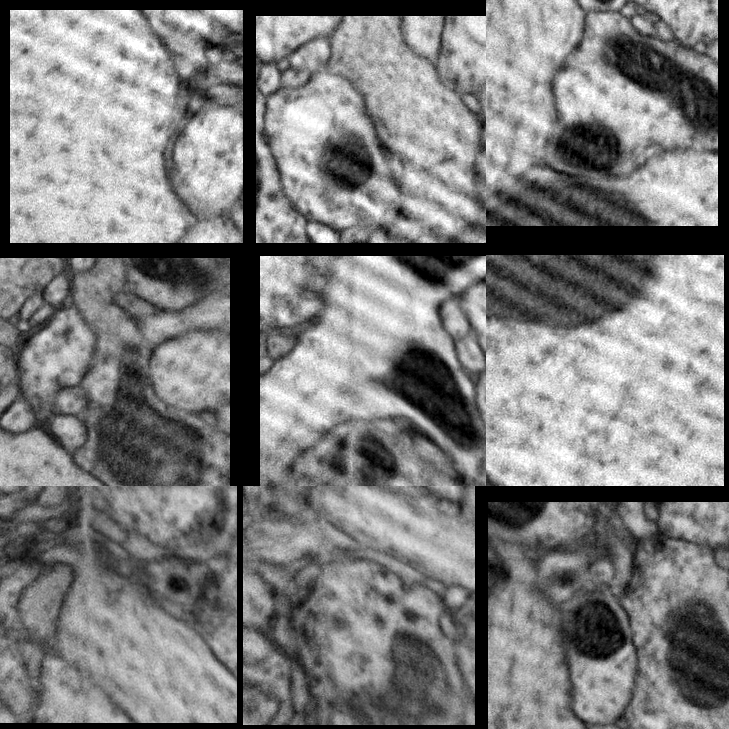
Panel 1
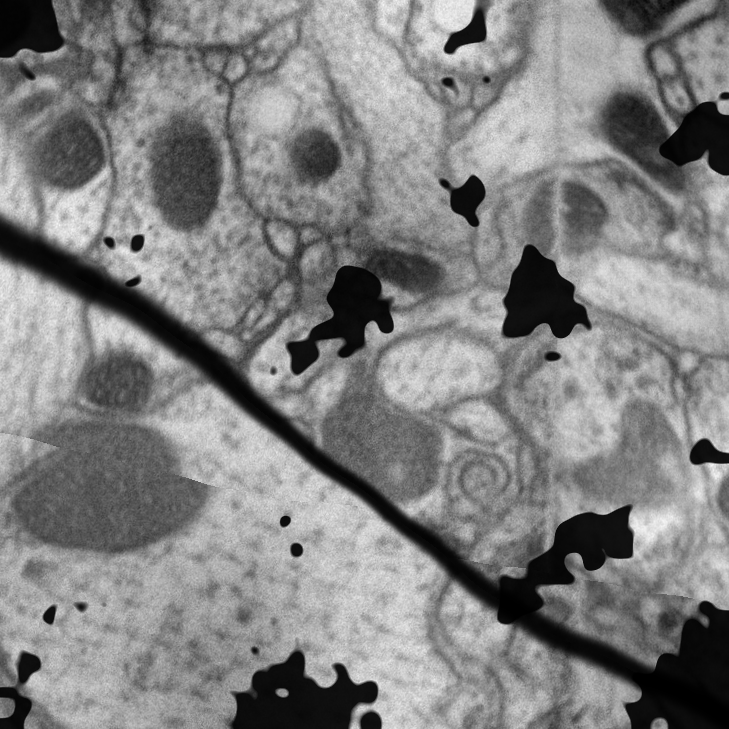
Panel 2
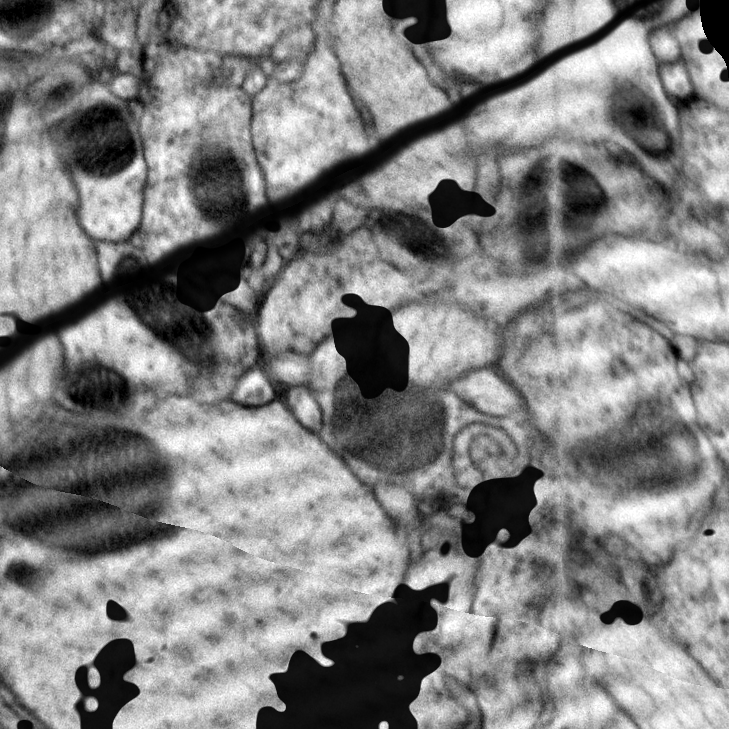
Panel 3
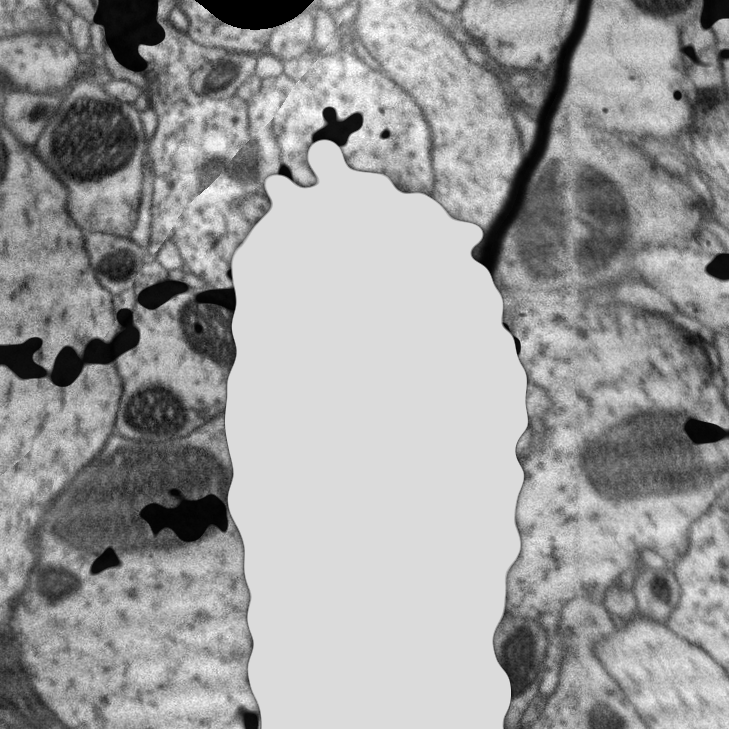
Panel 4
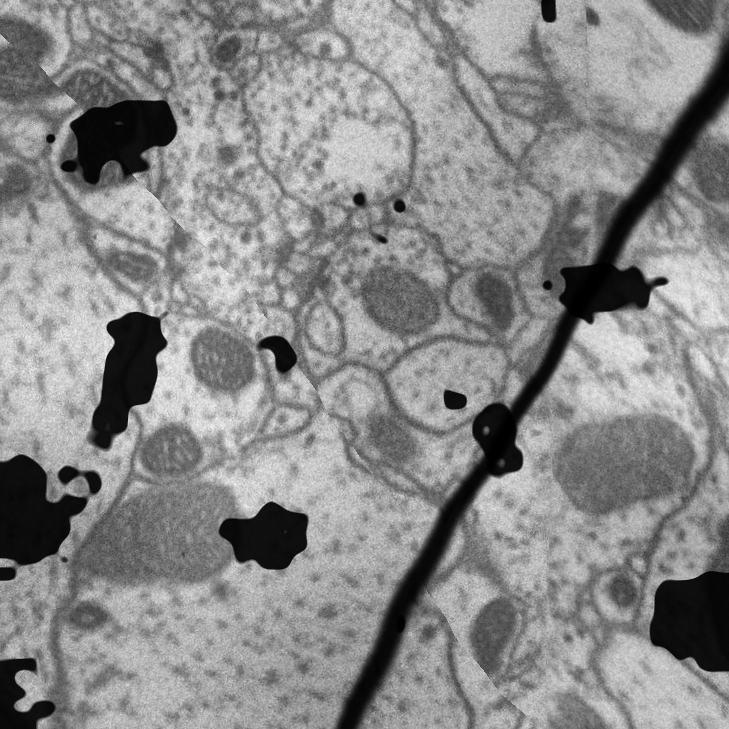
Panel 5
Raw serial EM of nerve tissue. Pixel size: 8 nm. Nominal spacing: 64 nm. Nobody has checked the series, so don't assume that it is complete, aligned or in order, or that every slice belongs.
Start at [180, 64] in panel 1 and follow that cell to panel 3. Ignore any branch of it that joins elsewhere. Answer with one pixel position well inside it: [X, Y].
[397, 502]

